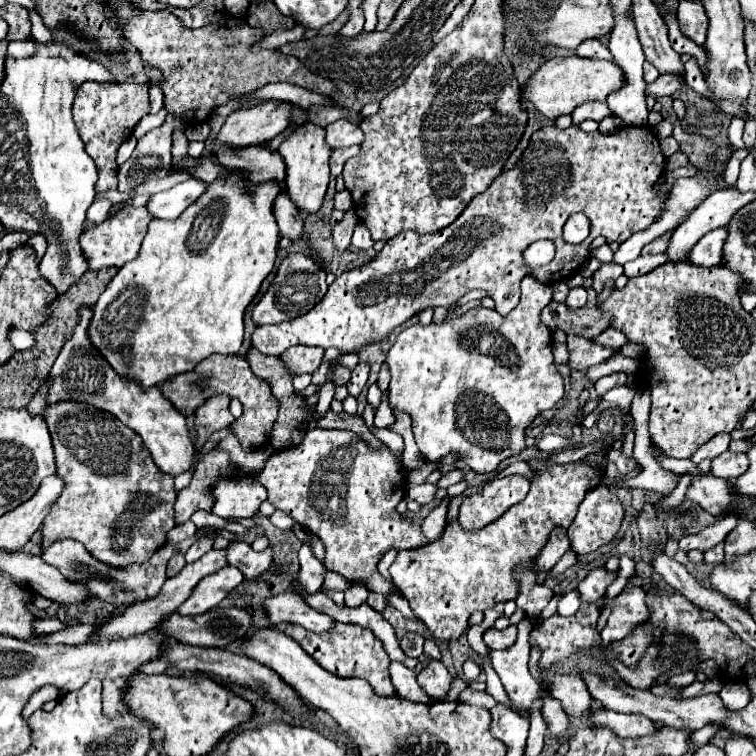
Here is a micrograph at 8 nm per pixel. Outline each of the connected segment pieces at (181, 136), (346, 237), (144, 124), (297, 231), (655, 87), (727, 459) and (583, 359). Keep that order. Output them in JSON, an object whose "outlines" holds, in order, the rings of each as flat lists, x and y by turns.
{"outlines":[[[175,129,175,133,173,133,173,157,183,157,185,153,187,153,187,145,189,145,189,141,187,141,187,137,185,137,185,129]],[[347,209,343,219,335,223,335,229,333,229,333,243,339,251,345,251,349,245,351,245,351,235,353,235,353,227,359,219,355,217,355,211,353,209]],[[161,109,161,111,159,111,159,113,155,113,155,115,147,115,147,117,143,117,143,119,139,121,139,125,135,127,133,135,135,135,137,139,141,139,147,131,151,131,151,129,155,129,155,127,163,125,165,115,167,115,167,111,165,111,165,109]],[[279,193,275,197,273,215,277,219,281,235,289,237,291,241,303,237,303,219,299,215,299,209,295,209,295,205,291,203,289,197,285,197,285,193]],[[661,75,657,77,657,81,649,83,645,87,645,95,653,95,653,97,663,97,663,95,673,95,675,91,683,89,685,85,685,79,683,77,667,77,667,75]],[[725,451,719,457,713,459,713,467,711,473,715,477,725,477,725,479,735,479,739,475,743,475,749,467,749,459,745,453,733,453,733,451]],[[567,335,567,347,571,353,571,359,567,365,571,369,587,369,601,361,607,361,611,355,615,355,619,351,613,347,603,347,595,341,589,341,579,335]]]}

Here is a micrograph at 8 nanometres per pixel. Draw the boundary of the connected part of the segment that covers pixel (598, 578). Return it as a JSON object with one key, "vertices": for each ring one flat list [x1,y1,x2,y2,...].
{"vertices":[[597,567,589,571,589,575,577,585,581,601,583,603,599,601,599,597,605,593,605,587,611,583,611,579,615,579,615,573,605,571,605,567]]}

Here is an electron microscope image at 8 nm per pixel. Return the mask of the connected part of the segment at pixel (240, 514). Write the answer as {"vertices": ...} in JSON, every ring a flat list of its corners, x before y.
{"vertices":[[239,477,215,487,213,513,223,519,247,519,259,513,263,501,267,501,267,489,255,477]]}

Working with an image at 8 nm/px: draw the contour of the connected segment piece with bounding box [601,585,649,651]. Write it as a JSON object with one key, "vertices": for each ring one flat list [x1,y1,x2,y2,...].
{"vertices":[[627,585,615,597,607,625,601,631,601,649,603,651,607,651,607,647,611,643,625,639,635,627,649,621,649,607,647,607,645,595,647,593,643,587]]}

